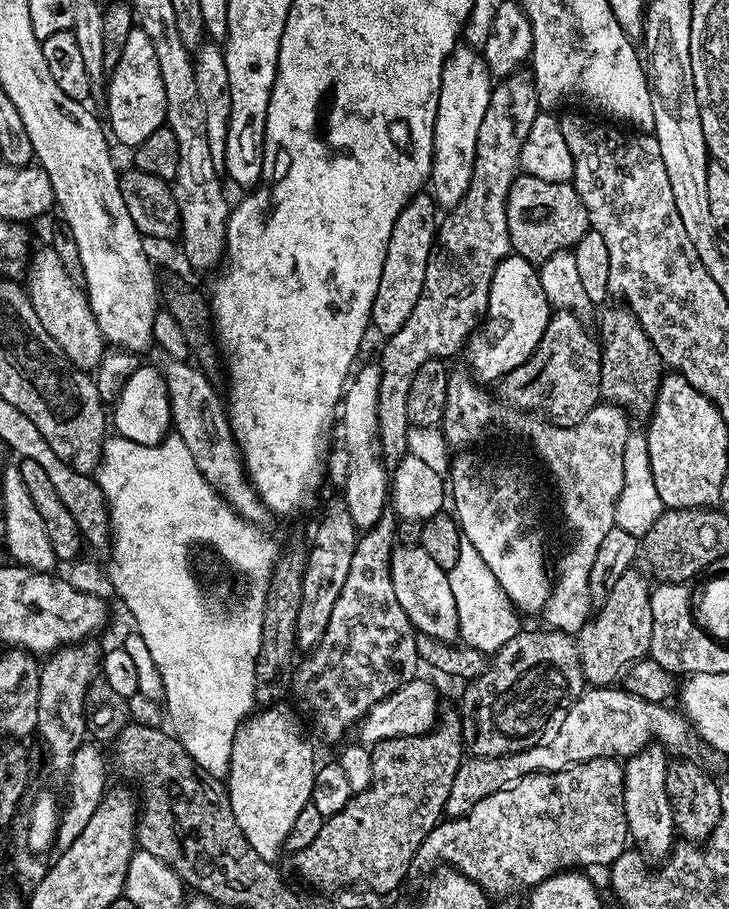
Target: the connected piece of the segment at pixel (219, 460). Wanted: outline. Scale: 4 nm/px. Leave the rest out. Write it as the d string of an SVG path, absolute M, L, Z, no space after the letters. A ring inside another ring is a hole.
M171 358L163 362L162 379L164 387L168 389L168 401L172 407L171 427L175 435L180 436L186 446L190 446L190 454L194 454L198 470L236 513L246 520L263 521L266 509L260 503L255 488L246 479L243 455L232 436L225 409L221 401L220 404L216 401L211 382L198 369L191 368L191 363Z

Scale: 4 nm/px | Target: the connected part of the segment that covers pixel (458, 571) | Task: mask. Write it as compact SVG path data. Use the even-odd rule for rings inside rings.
M461 537L455 564L447 573L451 594L455 600L459 639L487 656L499 652L510 638L514 638L521 631L519 613L468 539Z

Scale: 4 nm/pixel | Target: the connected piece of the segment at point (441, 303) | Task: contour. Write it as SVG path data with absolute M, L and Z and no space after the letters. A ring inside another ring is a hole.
M517 70L510 75L497 79L492 86L490 106L486 106L486 114L482 118L482 126L478 126L478 142L474 170L470 174L470 186L466 194L447 213L448 216L439 221L438 239L432 243L430 258L426 262L426 282L422 282L422 294L418 298L418 306L414 306L414 314L406 318L402 330L387 337L383 341L384 353L378 357L380 366L380 385L378 386L378 418L380 431L378 439L385 457L399 458L407 449L408 423L408 387L414 382L414 374L418 374L418 366L433 358L449 358L456 351L463 349L469 336L480 326L488 311L488 295L490 282L494 278L494 270L500 260L510 255L512 243L506 210L510 186L516 181L521 171L520 155L522 146L530 134L530 126L534 126L534 118L538 114L536 103L536 84L532 81L531 71Z

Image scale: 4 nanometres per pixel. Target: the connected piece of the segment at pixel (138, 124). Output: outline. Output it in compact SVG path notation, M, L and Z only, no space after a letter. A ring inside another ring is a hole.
M133 27L132 33L129 35L129 38L126 39L126 46L122 49L122 56L120 57L117 66L112 70L110 75L106 80L106 97L108 96L108 120L106 116L106 124L110 129L112 127L111 135L115 137L118 143L124 143L128 150L135 149L137 143L139 141L145 140L148 136L149 132L153 132L154 130L158 130L165 123L164 119L164 107L166 106L166 90L162 90L162 78L160 77L160 71L158 70L158 62L154 58L154 46L150 46L150 38L146 38L146 34L138 27Z

